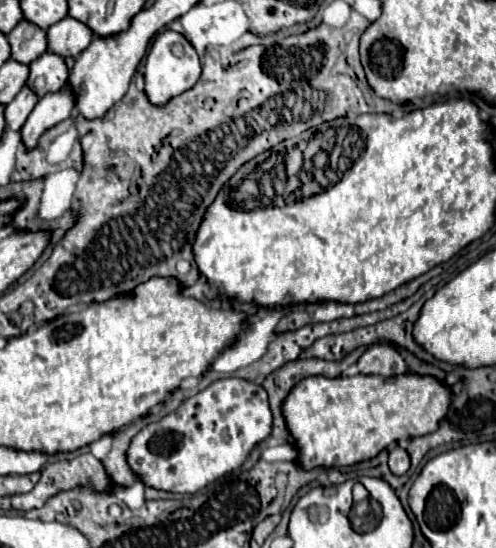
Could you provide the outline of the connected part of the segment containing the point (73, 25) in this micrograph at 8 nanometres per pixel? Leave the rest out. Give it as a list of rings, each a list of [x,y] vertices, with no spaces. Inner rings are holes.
[[[66,17],[46,31],[46,39],[48,39],[48,51],[66,59],[66,57],[78,57],[90,45],[94,35],[80,21]]]

